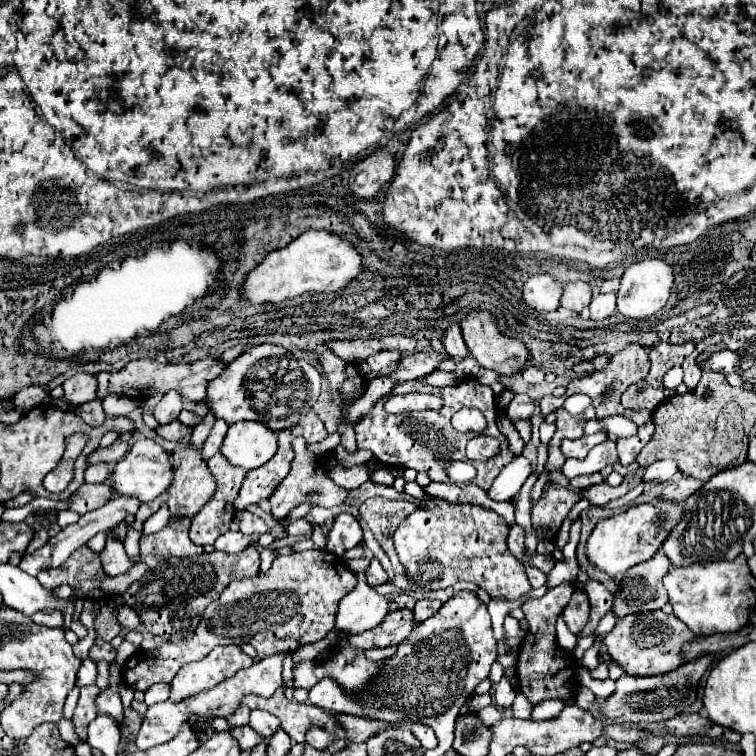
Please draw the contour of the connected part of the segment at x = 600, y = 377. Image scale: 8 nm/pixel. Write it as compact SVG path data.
M630 344L626 346L622 352L614 354L606 366L598 372L592 372L592 374L586 374L586 376L580 376L580 378L574 378L566 390L566 396L570 394L586 394L590 396L594 408L596 408L596 414L598 418L606 418L606 416L612 416L612 414L620 414L620 416L626 416L630 418L634 424L642 426L646 424L646 420L650 420L652 412L650 410L626 410L622 404L620 404L620 396L622 392L630 386L630 384L638 384L646 378L646 372L650 370L650 360L648 360L648 350L640 344Z

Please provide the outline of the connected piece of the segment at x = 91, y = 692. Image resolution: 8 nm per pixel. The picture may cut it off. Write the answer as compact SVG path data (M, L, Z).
M96 684L80 688L80 700L78 700L78 706L74 710L72 722L74 722L76 732L78 732L78 736L82 740L86 740L86 728L88 728L88 724L98 716L98 708L96 708L96 696L98 694L100 694L100 690L98 690Z

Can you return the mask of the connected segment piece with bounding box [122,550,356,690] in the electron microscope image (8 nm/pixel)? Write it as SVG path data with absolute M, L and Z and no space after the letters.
M306 550L306 552L296 552L290 556L278 556L268 572L230 582L230 586L220 594L220 598L214 600L204 610L200 624L192 636L176 644L164 642L152 650L138 650L122 668L124 682L132 686L134 690L148 690L154 682L170 682L172 676L178 672L178 668L182 668L188 662L202 660L204 656L208 656L212 648L226 646L226 644L236 644L236 646L252 644L258 650L258 658L266 658L268 654L284 652L284 650L294 652L302 644L320 640L322 636L326 636L326 632L334 628L332 618L334 618L336 606L342 600L342 596L354 590L354 586L356 586L354 572L350 572L350 568L340 556L334 556L328 550Z

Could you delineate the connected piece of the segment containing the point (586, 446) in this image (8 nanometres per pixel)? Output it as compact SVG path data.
M598 432L598 434L592 434L592 436L582 436L578 440L564 440L562 442L562 452L566 458L578 458L578 460L584 460L588 456L588 452L596 446L596 444L602 444L608 436L604 432Z

